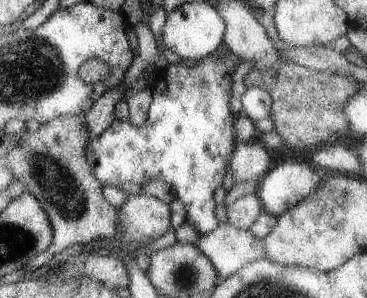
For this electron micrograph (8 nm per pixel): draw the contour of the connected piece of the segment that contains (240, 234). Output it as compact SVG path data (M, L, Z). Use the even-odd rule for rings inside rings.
M230 223L219 224L196 244L214 266L220 280L227 279L252 261L264 258L263 240L250 229L237 229Z

